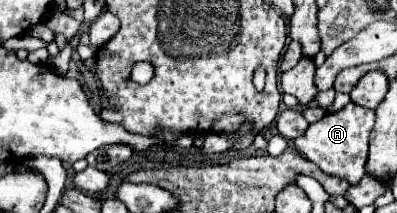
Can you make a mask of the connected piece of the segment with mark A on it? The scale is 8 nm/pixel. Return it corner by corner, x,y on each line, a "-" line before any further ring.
357,103
345,105
341,111
325,113
323,119
311,123
307,131
295,139
295,149
313,161
321,171
345,179
349,185
357,185
365,175
367,151
369,151
369,135
375,125
375,111
365,109

